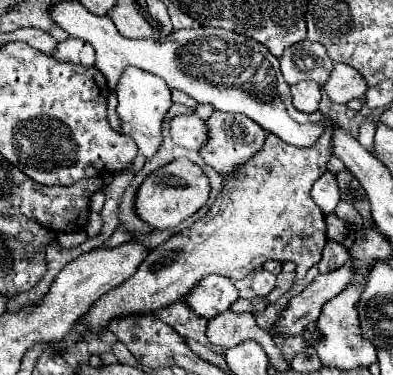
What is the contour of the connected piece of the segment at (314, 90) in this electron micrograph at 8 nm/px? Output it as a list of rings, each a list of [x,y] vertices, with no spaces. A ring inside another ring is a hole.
[[[302,81],[298,85],[292,85],[292,101],[294,107],[302,113],[314,113],[320,105],[320,87],[314,85],[314,81]]]

